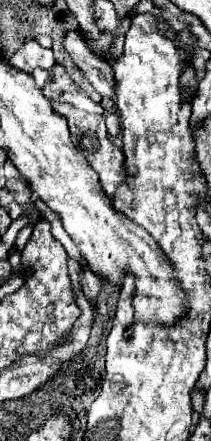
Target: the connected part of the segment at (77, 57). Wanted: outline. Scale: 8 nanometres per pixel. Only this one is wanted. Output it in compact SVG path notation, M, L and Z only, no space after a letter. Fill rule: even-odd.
M68 31L64 37L64 47L72 61L78 65L78 69L84 73L84 77L92 83L92 87L102 95L112 99L112 65L106 57L100 57L96 53L90 53L90 49L84 45L82 37L76 31Z

